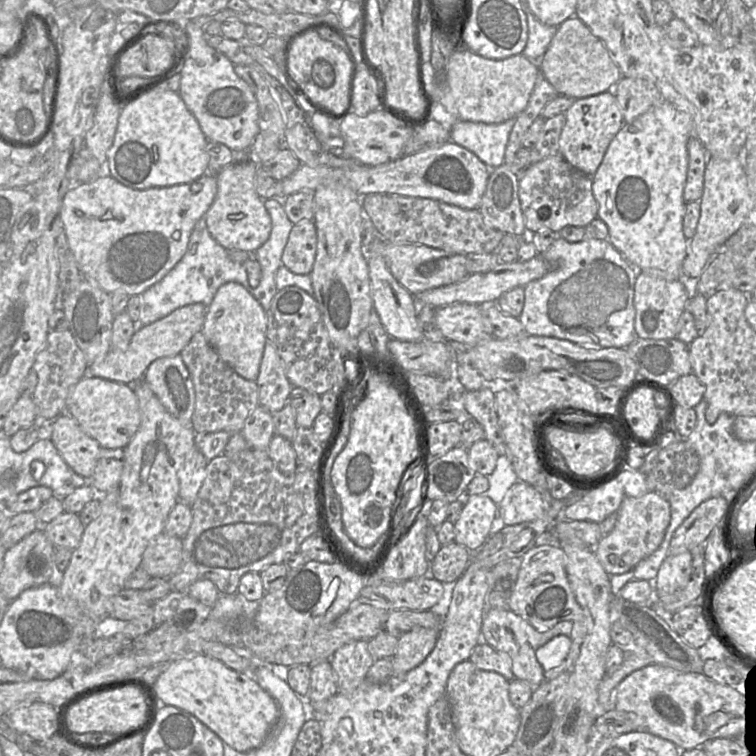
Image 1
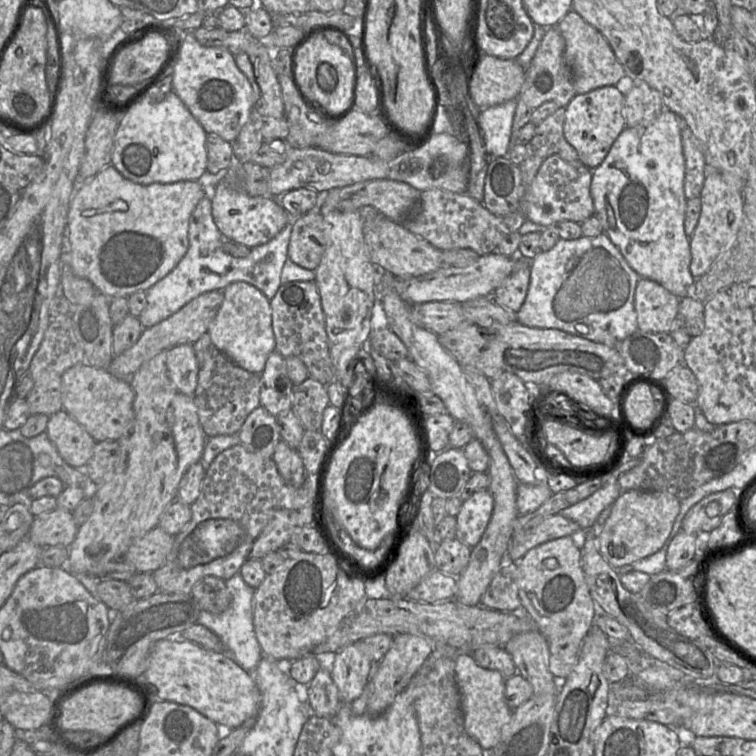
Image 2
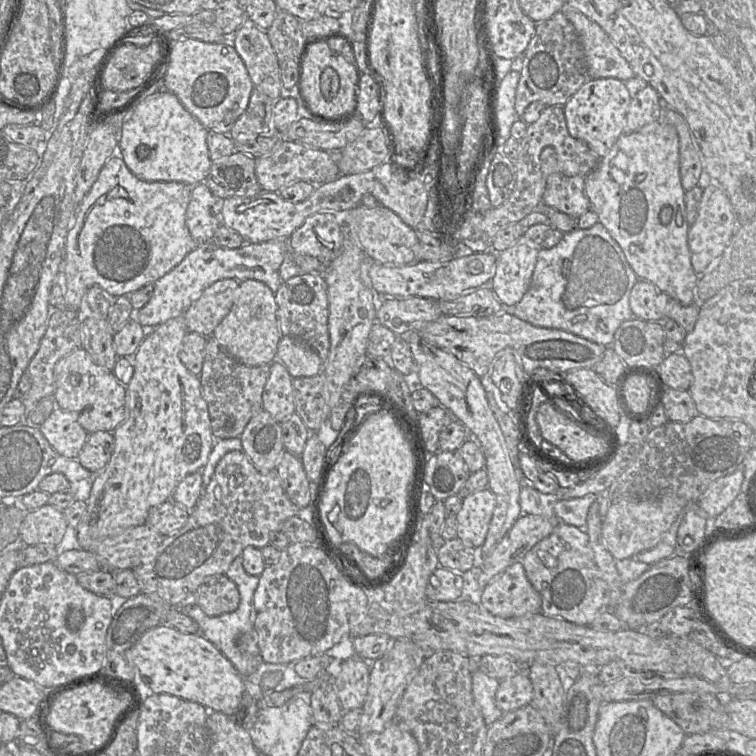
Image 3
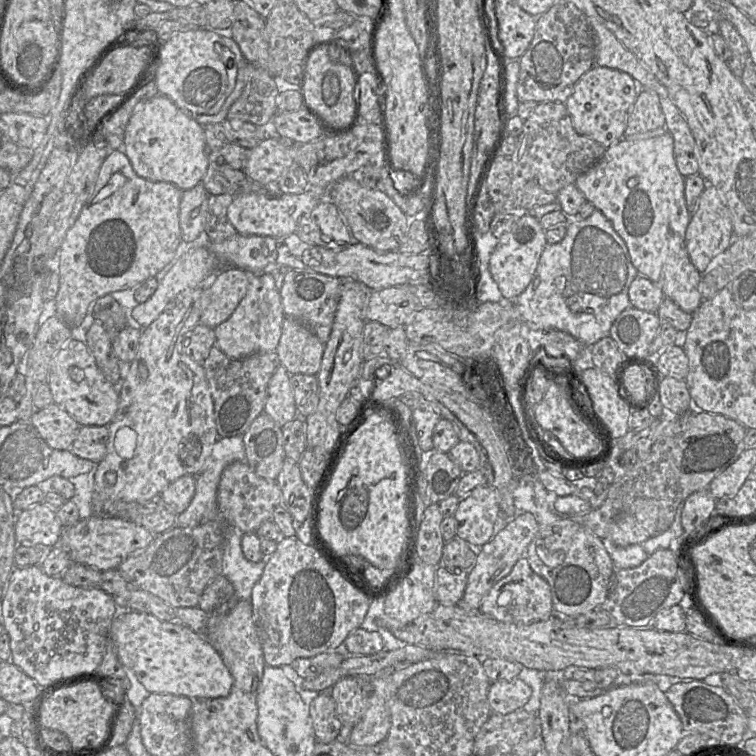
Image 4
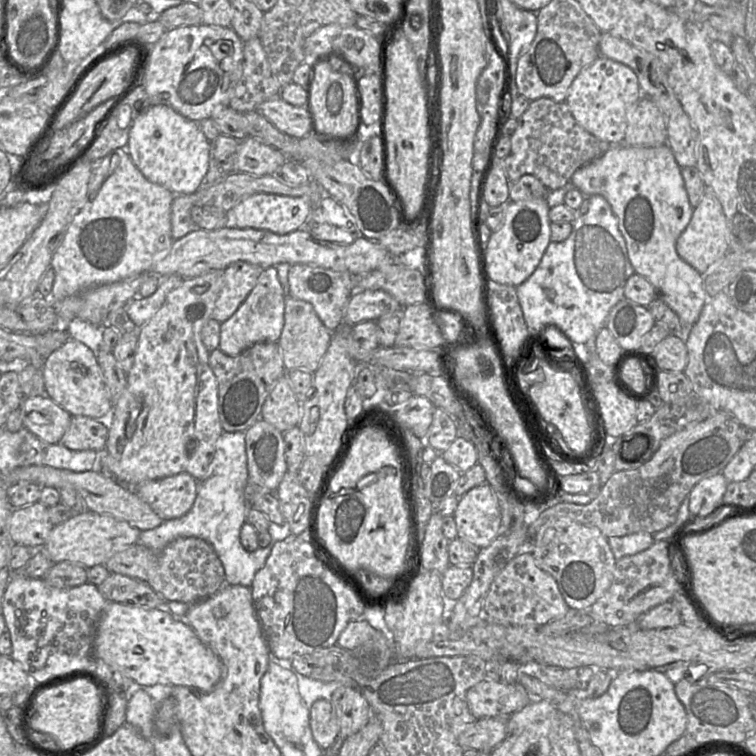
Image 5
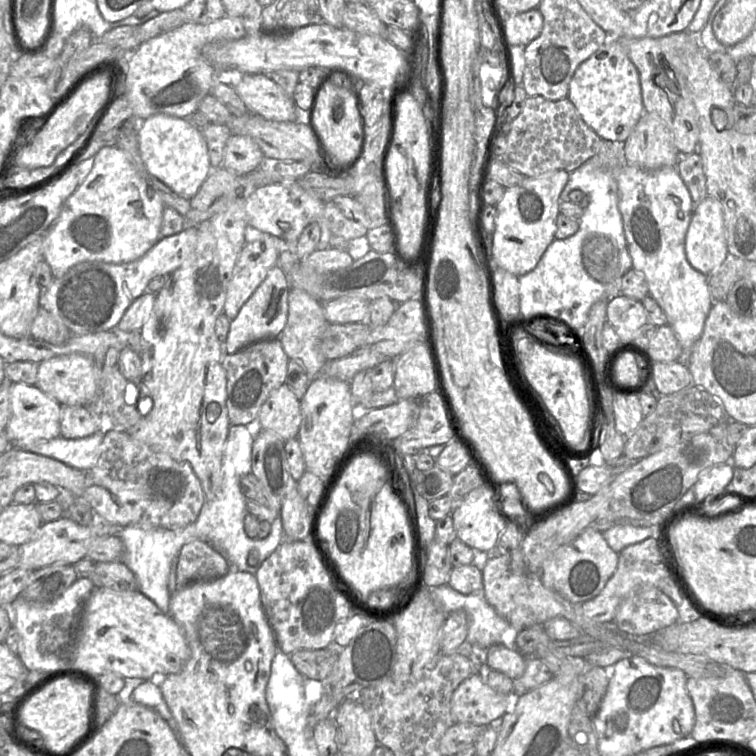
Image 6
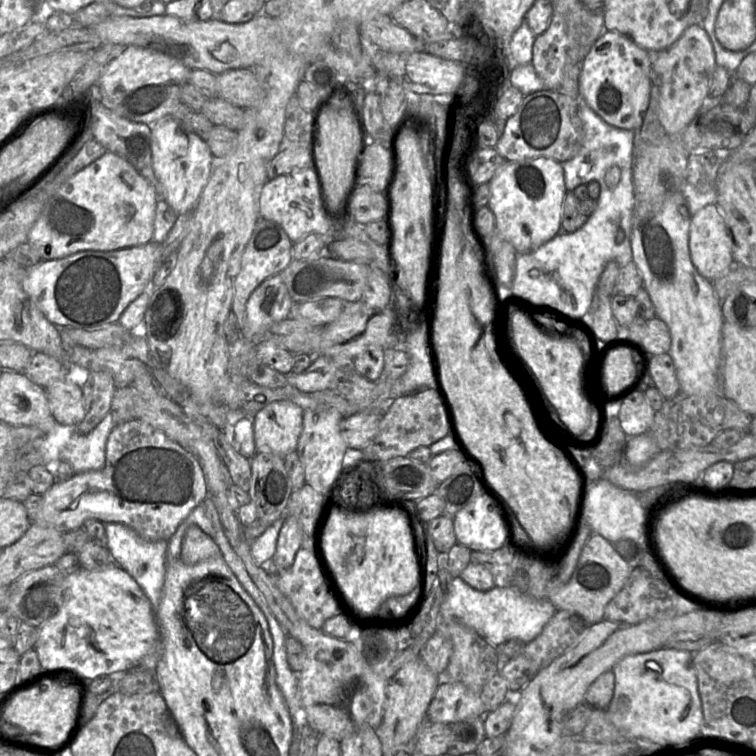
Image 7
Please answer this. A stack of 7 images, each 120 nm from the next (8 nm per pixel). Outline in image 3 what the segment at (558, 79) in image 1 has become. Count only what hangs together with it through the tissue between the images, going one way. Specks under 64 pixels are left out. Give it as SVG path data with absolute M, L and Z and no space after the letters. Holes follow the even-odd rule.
M567 3L562 11L565 13L567 19L573 24L580 38L587 63L588 79L616 78L625 82L636 76L608 34L597 23L576 9L568 7Z

